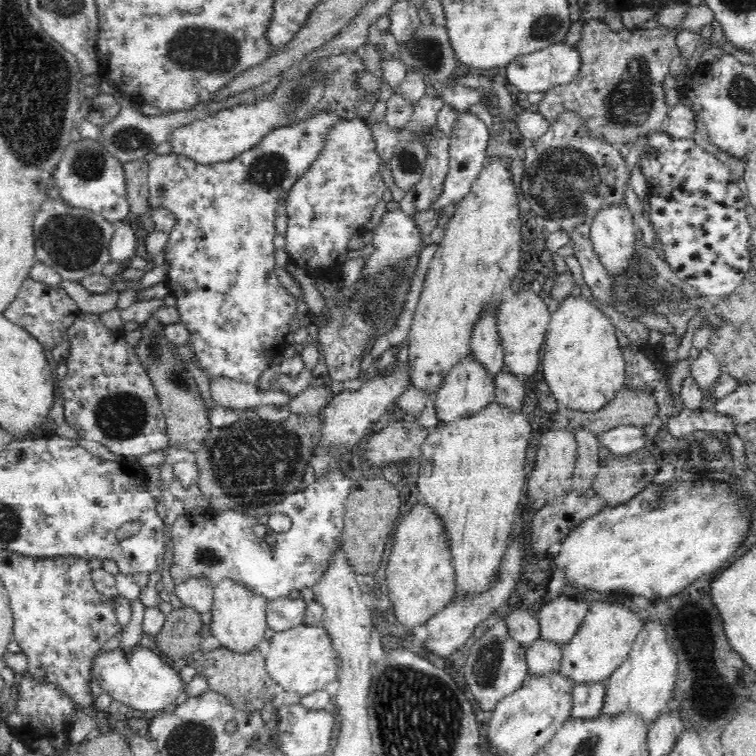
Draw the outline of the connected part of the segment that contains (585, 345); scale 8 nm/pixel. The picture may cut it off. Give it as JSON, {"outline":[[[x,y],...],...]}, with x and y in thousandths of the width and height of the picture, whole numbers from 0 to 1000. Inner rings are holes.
{"outline":[[[751,392],[730,413],[718,467],[716,497],[739,533],[771,545],[794,542],[824,512],[828,476],[810,423],[775,392]]]}

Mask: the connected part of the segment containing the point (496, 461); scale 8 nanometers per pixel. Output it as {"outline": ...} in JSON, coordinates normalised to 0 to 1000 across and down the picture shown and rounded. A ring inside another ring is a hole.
{"outline":[[[655,529],[647,532],[643,537],[638,538],[635,545],[623,548],[619,550],[611,550],[601,558],[593,561],[583,561],[569,569],[569,574],[558,586],[557,597],[558,603],[554,607],[554,624],[552,632],[553,651],[558,664],[566,665],[566,668],[574,671],[579,676],[579,681],[585,684],[590,700],[593,700],[593,708],[595,708],[595,718],[598,718],[598,731],[602,733],[602,749],[603,750],[603,786],[601,790],[610,787],[611,784],[626,784],[642,782],[647,778],[648,771],[652,769],[657,754],[664,746],[664,738],[669,724],[673,721],[673,709],[676,708],[677,694],[681,687],[685,684],[688,673],[688,656],[693,651],[693,643],[696,643],[696,624],[693,624],[693,616],[696,616],[696,593],[698,593],[698,582],[701,582],[701,574],[704,574],[704,561],[698,558],[698,553],[693,550],[690,540],[681,542],[680,538],[672,536],[664,536],[664,533]]]}

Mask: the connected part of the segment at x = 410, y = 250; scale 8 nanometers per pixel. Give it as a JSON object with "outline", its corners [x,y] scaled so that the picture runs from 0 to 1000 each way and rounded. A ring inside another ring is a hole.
{"outline":[[[530,275],[513,279],[505,294],[493,304],[496,332],[489,345],[484,345],[481,361],[497,362],[504,352],[537,344],[545,339],[556,339],[563,320],[557,316],[556,303],[545,286],[537,284]]]}

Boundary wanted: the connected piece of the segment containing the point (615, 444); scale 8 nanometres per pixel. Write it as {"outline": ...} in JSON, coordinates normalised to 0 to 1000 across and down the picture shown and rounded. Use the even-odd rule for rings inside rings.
{"outline":[[[820,563],[799,570],[792,577],[794,590],[804,593],[813,602],[827,602],[847,594],[857,587],[857,574],[851,565]]]}

